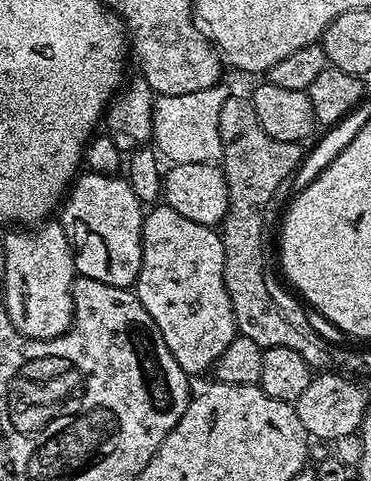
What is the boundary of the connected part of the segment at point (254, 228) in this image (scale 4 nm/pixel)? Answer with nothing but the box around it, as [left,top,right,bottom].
[220,94,331,370]

